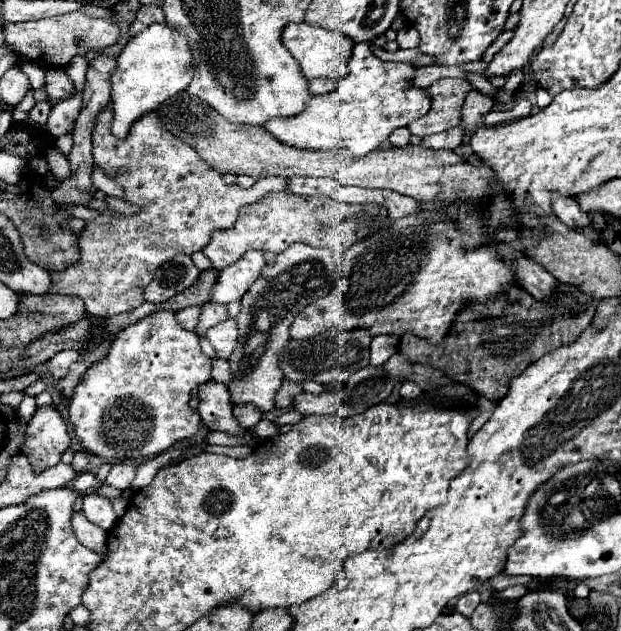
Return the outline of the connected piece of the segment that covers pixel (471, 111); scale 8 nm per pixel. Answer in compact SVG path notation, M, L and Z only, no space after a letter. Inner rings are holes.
M470 84L470 92L466 96L464 102L464 114L462 114L462 128L468 130L472 124L476 124L486 112L490 112L494 106L494 100L482 92L478 92L472 84Z

